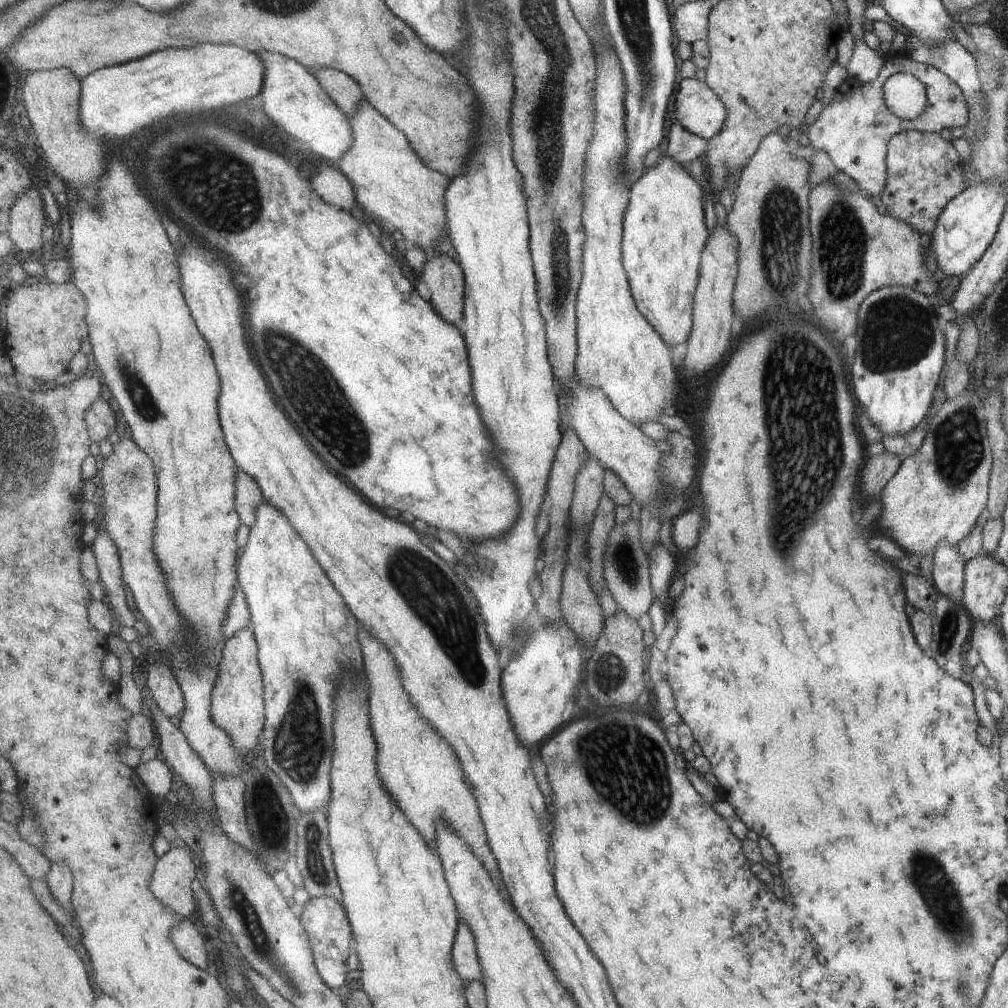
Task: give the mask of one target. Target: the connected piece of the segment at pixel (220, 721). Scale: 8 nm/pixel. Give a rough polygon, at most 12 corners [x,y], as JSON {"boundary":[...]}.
{"boundary":[[252,628],[227,640],[213,720],[245,752],[266,725],[260,646]]}

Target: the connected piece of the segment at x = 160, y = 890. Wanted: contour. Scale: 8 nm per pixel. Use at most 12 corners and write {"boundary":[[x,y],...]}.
{"boundary":[[188,846],[158,858],[150,885],[185,919],[196,911],[197,859]]}

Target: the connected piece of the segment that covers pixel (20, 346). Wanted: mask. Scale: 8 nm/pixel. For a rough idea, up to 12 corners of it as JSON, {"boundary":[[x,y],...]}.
{"boundary":[[73,281],[14,284],[2,350],[51,380],[90,336]]}

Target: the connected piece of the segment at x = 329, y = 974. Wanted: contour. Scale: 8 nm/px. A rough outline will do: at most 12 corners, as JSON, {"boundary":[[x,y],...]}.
{"boundary":[[312,897],[301,919],[321,978],[345,986],[355,938],[344,905]]}

